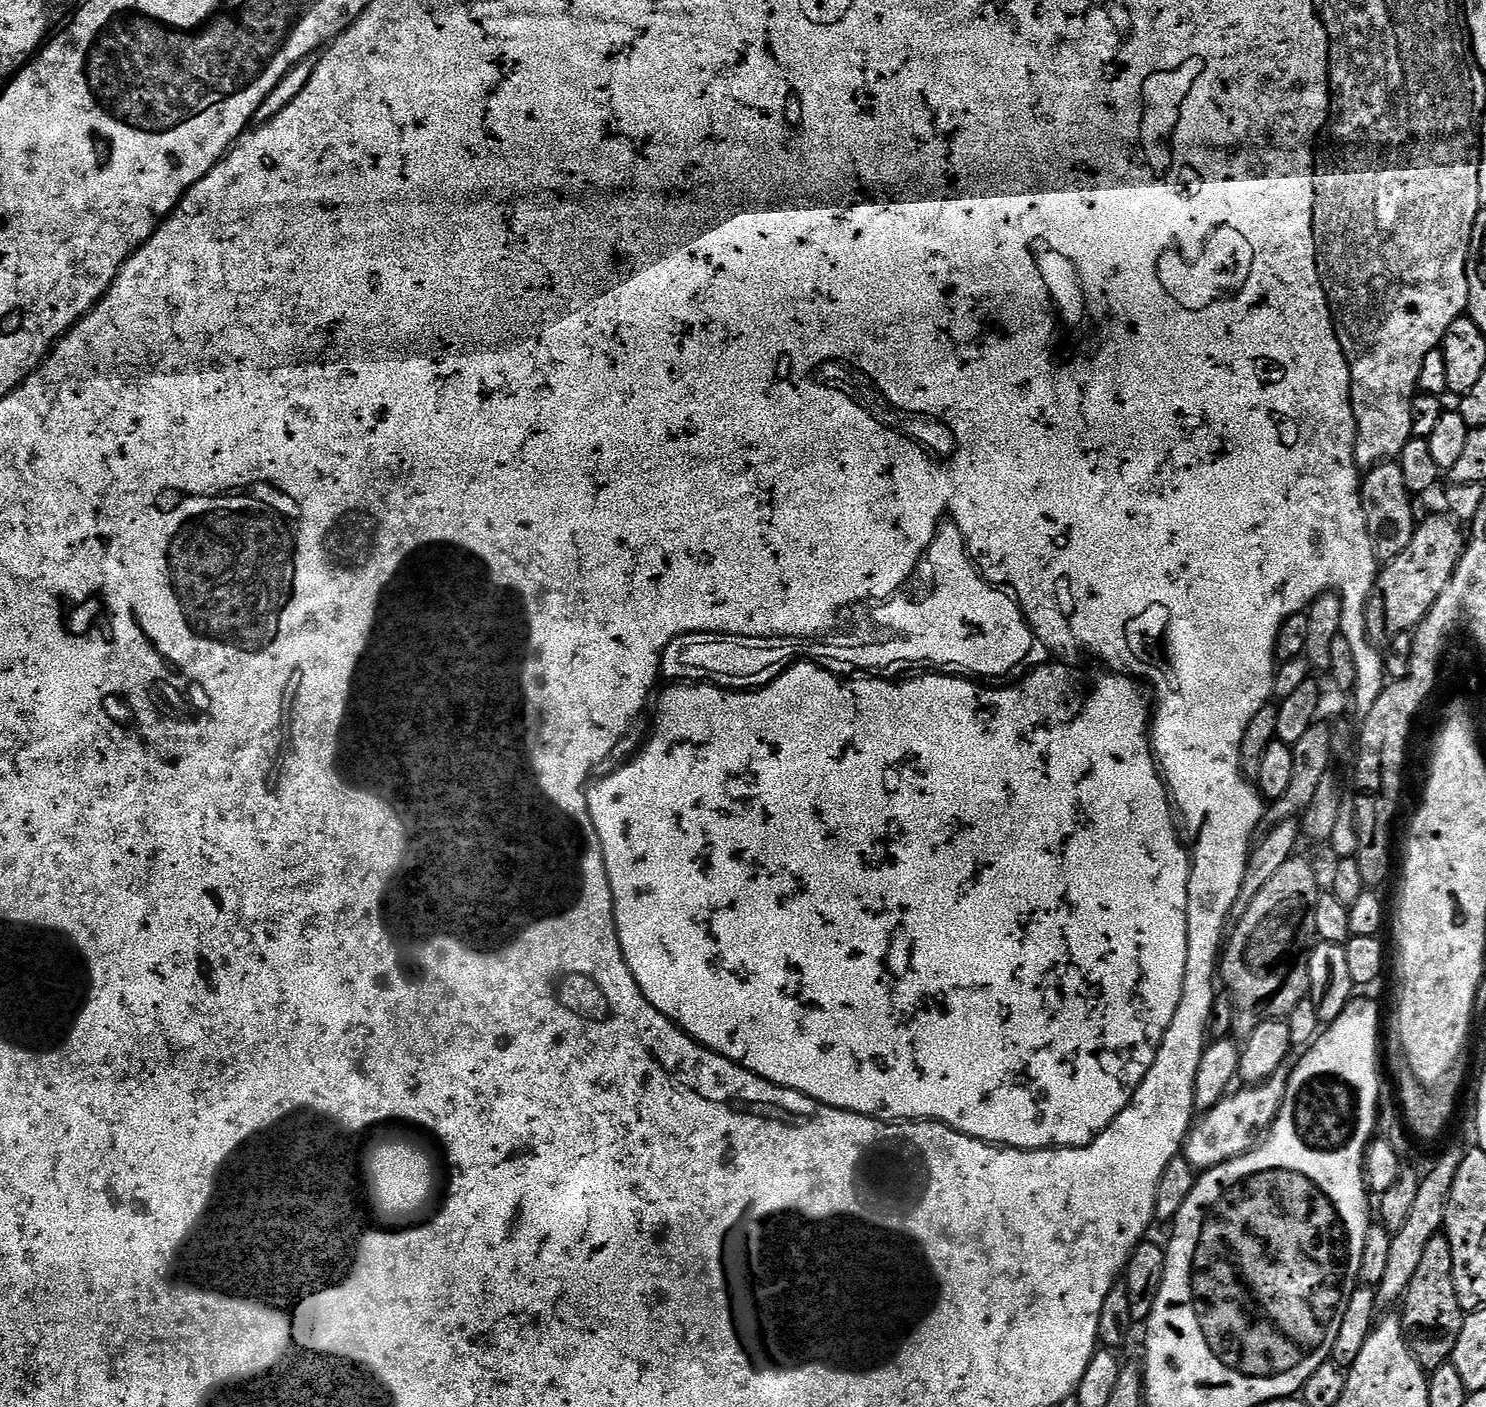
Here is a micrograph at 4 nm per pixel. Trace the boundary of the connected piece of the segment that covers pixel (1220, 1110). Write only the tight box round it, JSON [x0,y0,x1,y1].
[1182,1070,1288,1170]

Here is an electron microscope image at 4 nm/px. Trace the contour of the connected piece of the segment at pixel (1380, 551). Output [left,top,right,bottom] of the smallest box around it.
[1360,462,1418,562]

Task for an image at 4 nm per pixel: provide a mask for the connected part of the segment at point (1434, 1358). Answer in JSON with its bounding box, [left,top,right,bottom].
[1399,1234,1465,1370]

